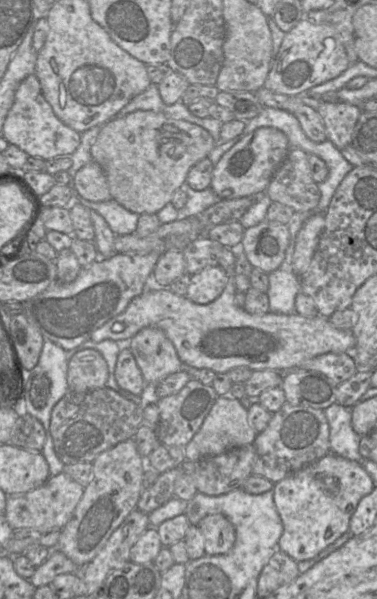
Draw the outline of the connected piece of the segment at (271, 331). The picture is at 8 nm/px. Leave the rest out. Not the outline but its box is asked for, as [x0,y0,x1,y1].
[90,276,355,374]

